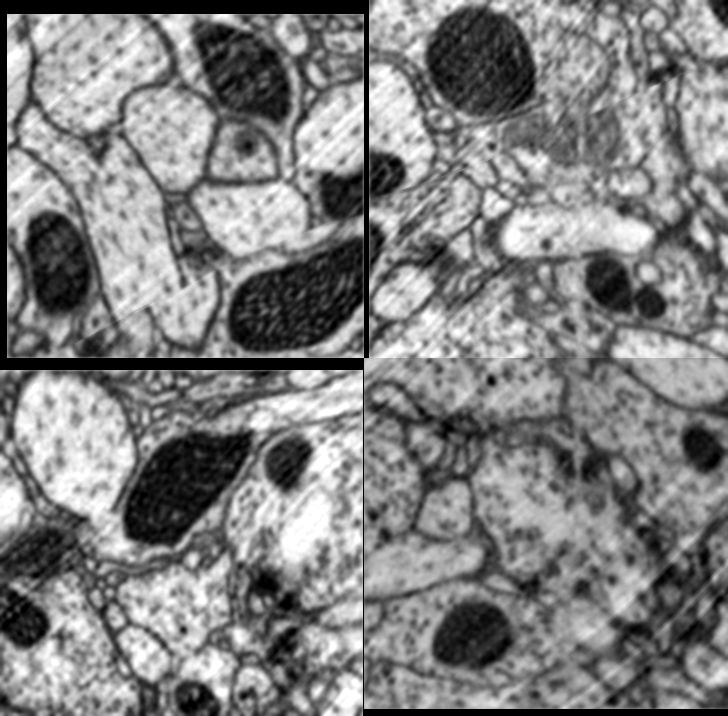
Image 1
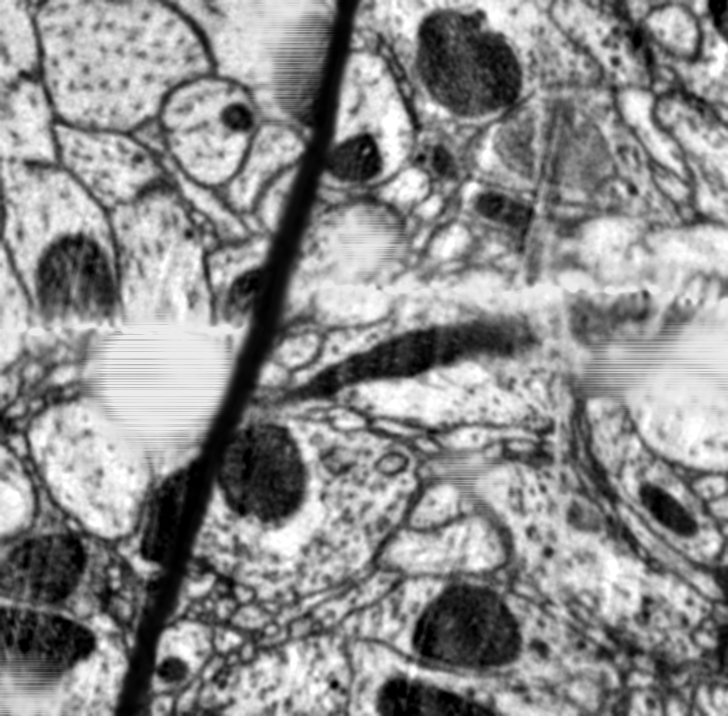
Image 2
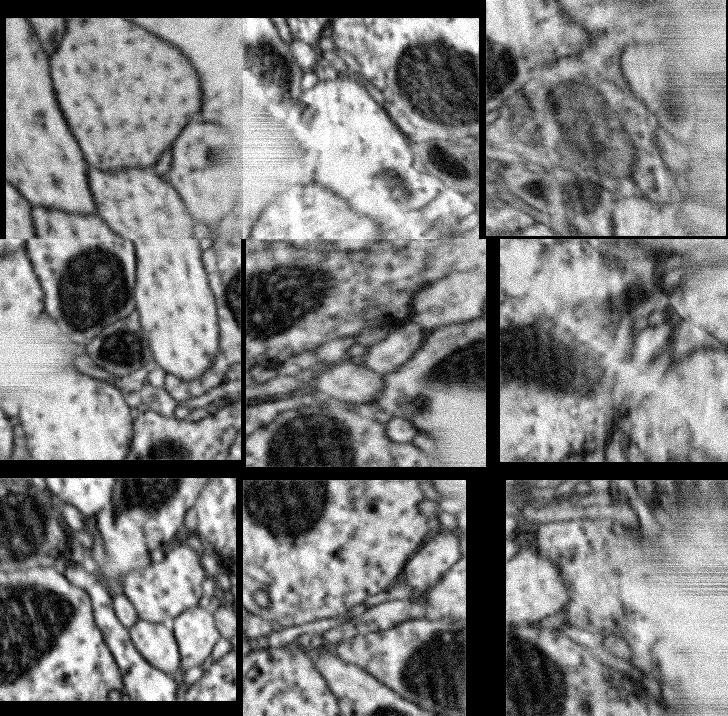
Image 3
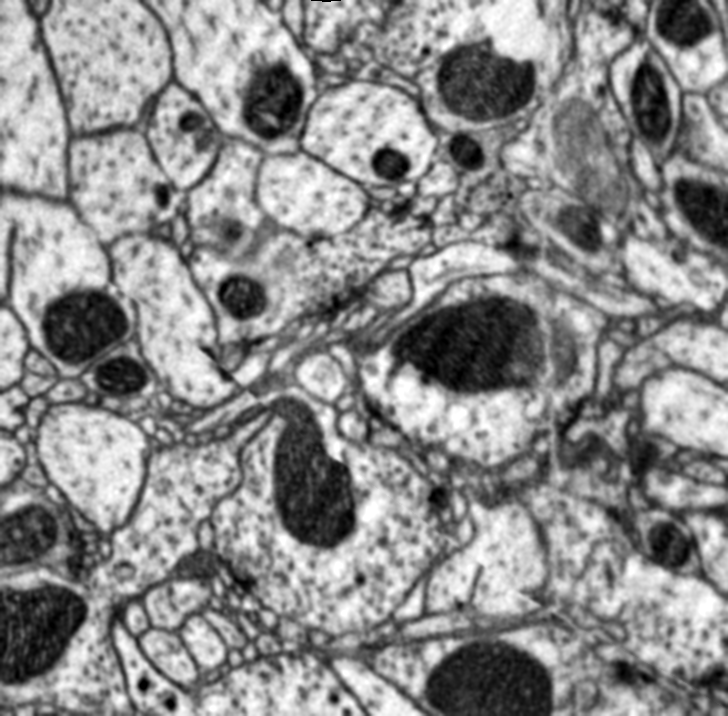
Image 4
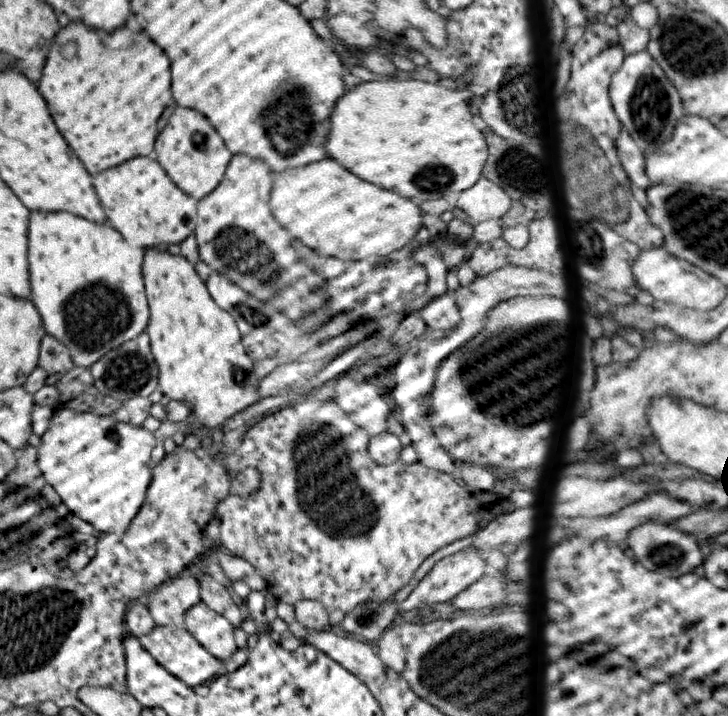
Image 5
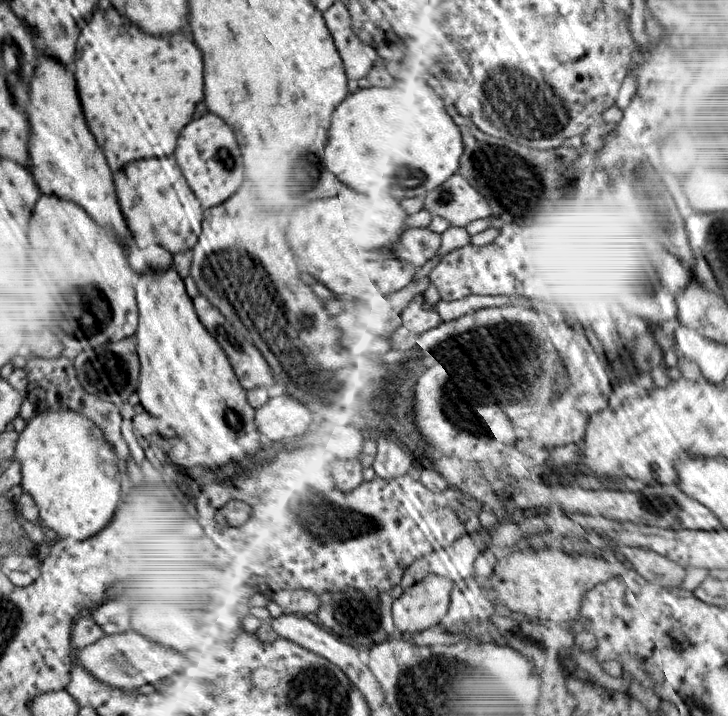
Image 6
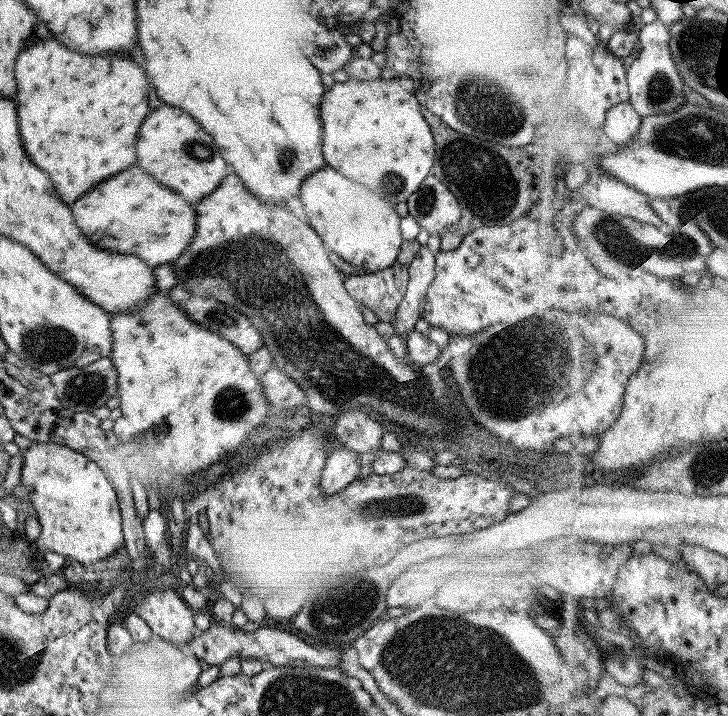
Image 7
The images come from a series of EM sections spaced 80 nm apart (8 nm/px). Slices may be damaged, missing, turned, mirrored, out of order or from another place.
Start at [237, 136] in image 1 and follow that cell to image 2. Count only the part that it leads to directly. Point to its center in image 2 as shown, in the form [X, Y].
[273, 150]

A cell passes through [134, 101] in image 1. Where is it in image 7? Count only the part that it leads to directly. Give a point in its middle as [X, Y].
[169, 145]

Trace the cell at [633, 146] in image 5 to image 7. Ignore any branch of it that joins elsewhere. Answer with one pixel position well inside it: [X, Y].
[623, 121]

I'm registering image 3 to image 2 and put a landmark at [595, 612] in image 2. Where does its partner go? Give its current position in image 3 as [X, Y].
[628, 648]

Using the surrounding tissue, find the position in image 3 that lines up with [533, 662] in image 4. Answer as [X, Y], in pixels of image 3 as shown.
[547, 665]

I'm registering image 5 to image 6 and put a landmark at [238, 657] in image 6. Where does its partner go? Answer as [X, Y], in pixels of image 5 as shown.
[269, 675]

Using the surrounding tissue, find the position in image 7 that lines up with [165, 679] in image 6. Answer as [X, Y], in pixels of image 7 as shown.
[182, 688]

